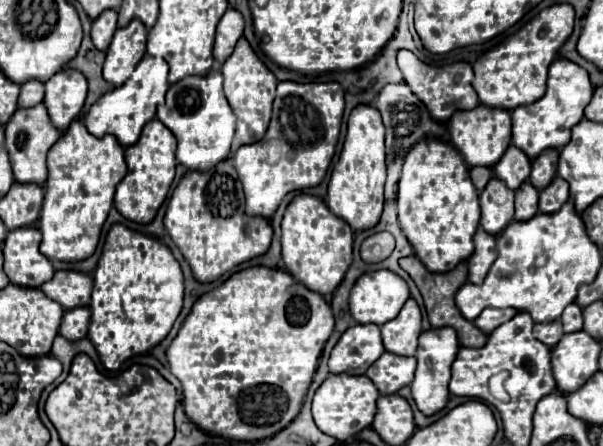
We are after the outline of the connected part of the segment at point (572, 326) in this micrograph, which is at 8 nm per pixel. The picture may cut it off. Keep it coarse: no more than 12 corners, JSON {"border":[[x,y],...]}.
{"border":[[569,304],[561,314],[565,332],[583,328],[581,308]]}

